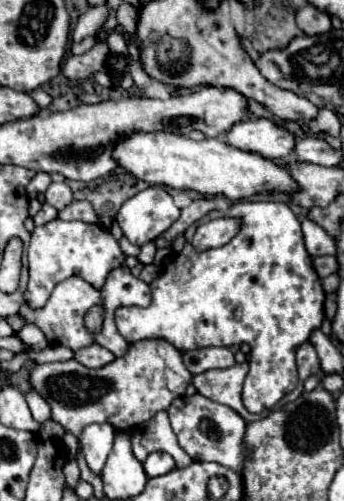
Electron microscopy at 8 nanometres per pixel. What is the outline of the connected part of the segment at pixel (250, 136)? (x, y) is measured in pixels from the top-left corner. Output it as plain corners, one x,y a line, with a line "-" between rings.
270,119
238,121
224,135
226,143
240,151
254,151
274,161
286,161
294,153
294,135

